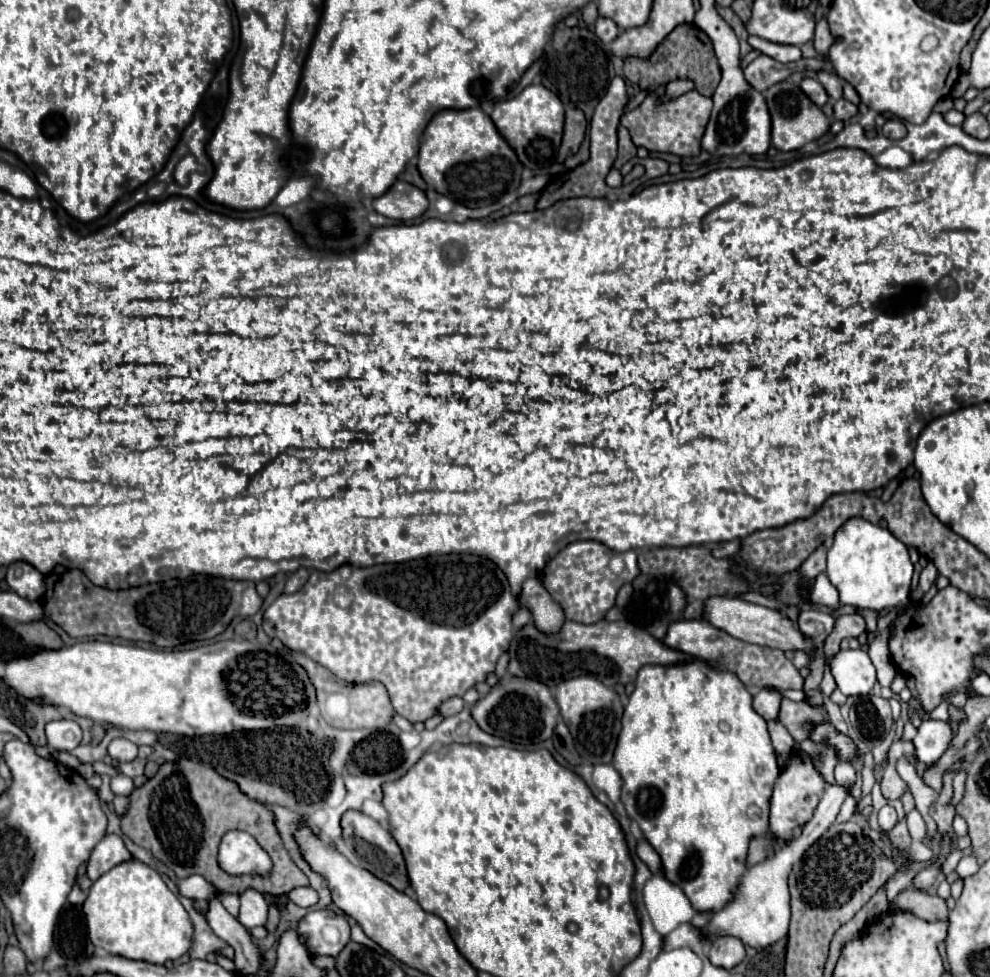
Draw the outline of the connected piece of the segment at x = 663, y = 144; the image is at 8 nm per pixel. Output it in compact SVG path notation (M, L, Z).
M663 87L657 89L657 93L651 93L645 97L645 101L631 113L625 113L621 117L621 125L629 129L629 135L637 147L645 147L647 151L659 151L659 153L673 153L679 157L695 157L701 153L701 137L705 131L705 125L711 115L713 101L709 97L703 97L697 91L689 91L669 103L655 105L657 97L663 95Z

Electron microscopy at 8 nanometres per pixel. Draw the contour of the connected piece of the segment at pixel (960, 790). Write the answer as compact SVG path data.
M957 771L955 777L953 779L953 797L952 797L952 805L956 806L959 801L963 798L965 791L965 779L967 775L963 773L963 771Z

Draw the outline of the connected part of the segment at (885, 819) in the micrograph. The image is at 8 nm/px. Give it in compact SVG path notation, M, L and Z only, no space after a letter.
M883 807L881 811L879 811L879 827L887 833L887 831L891 831L893 827L895 827L895 823L897 823L897 813L895 813L895 809L893 807Z

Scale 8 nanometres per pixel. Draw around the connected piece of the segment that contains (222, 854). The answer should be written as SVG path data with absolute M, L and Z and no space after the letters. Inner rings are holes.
M227 831L219 843L219 867L229 875L269 875L271 857L247 831Z

